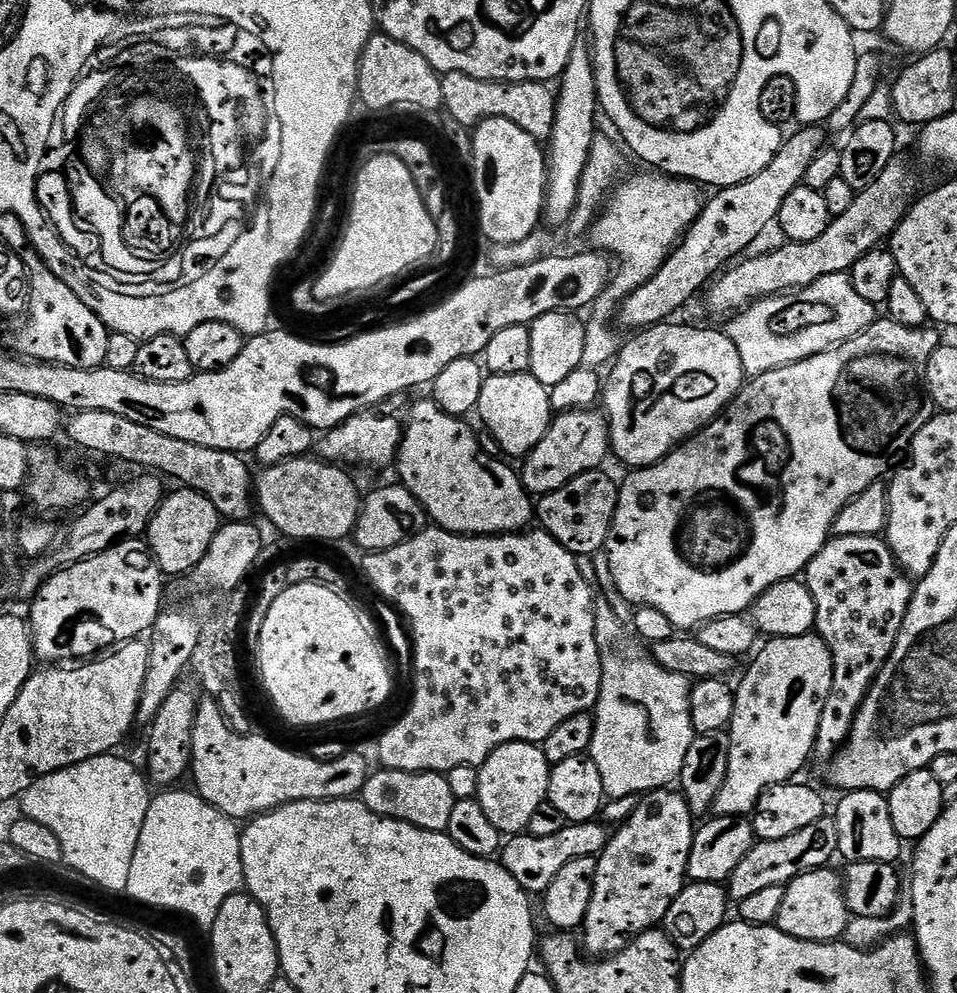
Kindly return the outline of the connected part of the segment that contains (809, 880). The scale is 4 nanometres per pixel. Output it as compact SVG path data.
M831 867L819 868L791 880L784 888L782 910L778 910L775 927L799 940L839 941L848 925L850 913L841 873L832 871Z

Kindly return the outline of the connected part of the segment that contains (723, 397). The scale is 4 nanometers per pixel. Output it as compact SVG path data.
M665 322L653 324L651 328L641 331L632 341L625 343L620 349L618 359L611 365L612 373L606 376L606 383L602 388L602 408L606 413L608 421L608 434L610 437L610 448L624 464L629 464L629 469L648 468L651 464L656 464L663 460L669 452L673 451L681 442L693 437L706 424L712 423L725 408L731 404L736 393L744 387L746 383L746 373L742 366L742 358L738 358L738 346L728 336L727 331L715 332L712 328L691 328L688 324L676 324L677 322Z

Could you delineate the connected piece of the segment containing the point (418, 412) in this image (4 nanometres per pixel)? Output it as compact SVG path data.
M431 398L420 400L412 408L412 417L406 420L400 450L396 454L394 469L399 483L403 484L424 507L431 523L448 532L470 536L499 536L525 531L534 520L534 500L523 479L512 468L503 464L503 459L487 456L479 446L477 433L468 425L467 419L443 412Z

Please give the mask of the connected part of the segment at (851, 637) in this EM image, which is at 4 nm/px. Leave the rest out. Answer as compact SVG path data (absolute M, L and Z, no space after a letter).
M836 536L829 539L828 544L822 546L820 553L804 569L802 579L814 598L815 635L826 642L832 655L832 685L826 698L826 706L822 706L822 718L818 722L814 749L815 759L828 762L836 755L840 746L848 741L866 694L894 650L894 642L902 630L902 622L912 601L914 584L880 536Z

